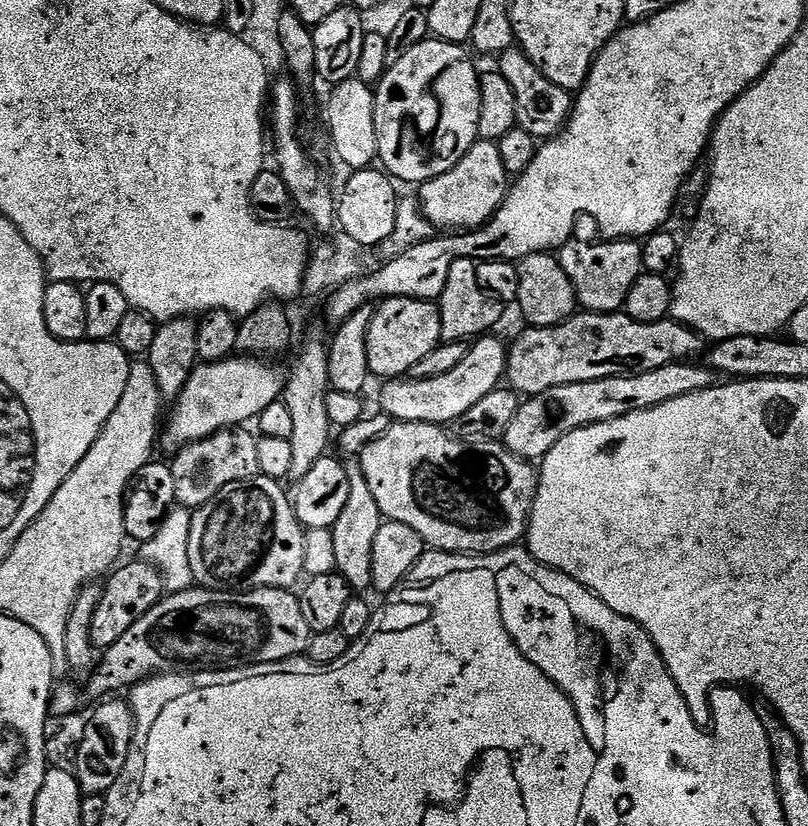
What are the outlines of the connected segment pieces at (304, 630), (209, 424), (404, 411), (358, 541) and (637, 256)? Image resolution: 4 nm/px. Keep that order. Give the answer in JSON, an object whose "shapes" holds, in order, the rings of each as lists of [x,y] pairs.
{"shapes":[[[[193,586],[187,588],[185,592],[174,592],[165,595],[164,599],[159,600],[150,611],[146,614],[142,614],[142,618],[138,618],[138,622],[134,622],[134,626],[130,626],[130,630],[126,630],[126,634],[122,634],[122,638],[118,638],[118,642],[114,642],[114,646],[103,649],[98,663],[91,673],[91,676],[93,675],[92,692],[96,696],[100,696],[96,698],[104,698],[109,694],[120,694],[123,693],[120,692],[123,688],[125,688],[125,690],[131,689],[133,686],[139,684],[140,681],[147,680],[149,676],[159,676],[165,672],[210,672],[213,670],[223,670],[225,668],[251,668],[254,664],[273,664],[279,660],[300,658],[307,653],[309,639],[310,630],[306,626],[306,618],[302,618],[300,597],[295,591],[286,588],[249,588],[247,590],[218,592],[214,588]]],[[[236,354],[227,360],[214,360],[211,362],[197,363],[196,369],[190,374],[182,394],[176,397],[171,405],[172,417],[167,417],[166,427],[162,432],[162,448],[169,454],[175,454],[188,444],[198,442],[210,434],[220,432],[223,428],[235,428],[247,425],[247,420],[255,421],[270,406],[270,402],[281,399],[284,390],[285,377],[280,376],[276,368],[271,368],[271,363],[265,362],[260,358],[249,358],[244,354]]],[[[488,334],[483,338],[477,339],[469,347],[466,358],[450,370],[450,374],[438,374],[438,378],[429,380],[414,380],[411,378],[392,378],[380,392],[379,411],[391,417],[396,422],[418,422],[419,424],[438,424],[441,426],[451,425],[452,421],[458,419],[470,406],[475,406],[481,398],[486,398],[496,388],[501,387],[502,381],[506,376],[508,348],[500,340],[495,340],[495,335]]],[[[359,463],[347,465],[350,478],[350,498],[346,498],[346,507],[338,522],[331,528],[334,534],[334,562],[336,571],[346,578],[353,593],[369,591],[374,578],[374,542],[380,536],[382,517],[378,510],[378,502],[374,502],[374,494],[370,494],[370,486],[366,486],[366,478],[362,474]]],[[[579,238],[559,249],[558,259],[562,270],[570,278],[581,309],[589,312],[618,312],[630,294],[630,286],[642,274],[644,263],[641,245],[636,240],[610,240],[600,244],[583,244]]]]}

